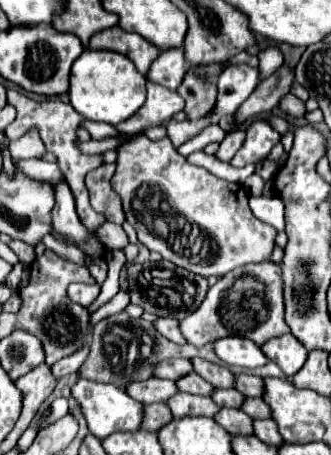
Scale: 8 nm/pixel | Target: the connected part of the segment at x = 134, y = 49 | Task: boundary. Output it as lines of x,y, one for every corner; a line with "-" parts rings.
112,27
96,33
90,39
90,49
108,49
126,55
144,77
148,75
152,61
162,53
160,49
156,49
156,45
144,41
144,37
136,33
128,33
120,27

